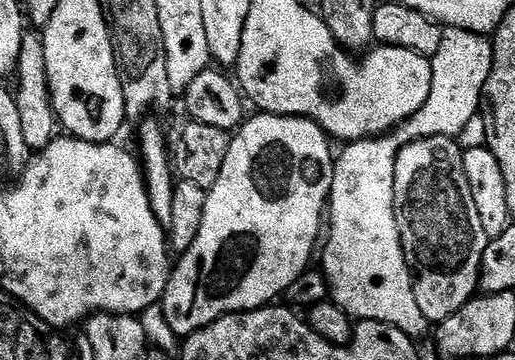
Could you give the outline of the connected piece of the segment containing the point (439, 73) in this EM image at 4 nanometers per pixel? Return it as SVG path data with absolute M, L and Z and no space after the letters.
M446 28L441 35L441 46L437 54L431 58L433 78L431 79L431 95L427 95L427 103L415 111L415 115L407 118L402 125L379 137L367 137L363 141L351 141L340 150L335 161L335 180L329 193L328 208L333 213L333 226L328 226L329 242L325 245L325 265L323 272L329 280L329 292L332 300L342 305L349 316L361 321L382 321L394 325L412 334L413 329L430 328L430 321L419 311L419 303L415 303L413 290L413 274L405 259L401 246L401 232L397 226L397 208L395 207L395 163L399 151L421 137L440 137L442 135L458 135L465 149L484 149L487 145L489 126L486 118L473 117L477 108L482 108L483 94L487 75L493 66L492 44L482 34L472 33L466 29Z

